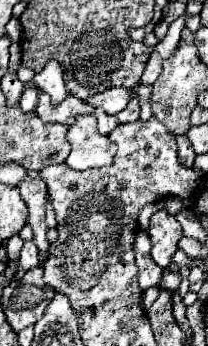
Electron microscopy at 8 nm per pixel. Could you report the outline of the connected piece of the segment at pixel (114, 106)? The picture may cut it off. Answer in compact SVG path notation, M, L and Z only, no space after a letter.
M108 88L100 94L94 94L92 98L88 98L88 102L96 108L102 108L106 114L116 114L120 110L126 108L126 104L130 102L130 98L134 96L134 92L130 88Z

